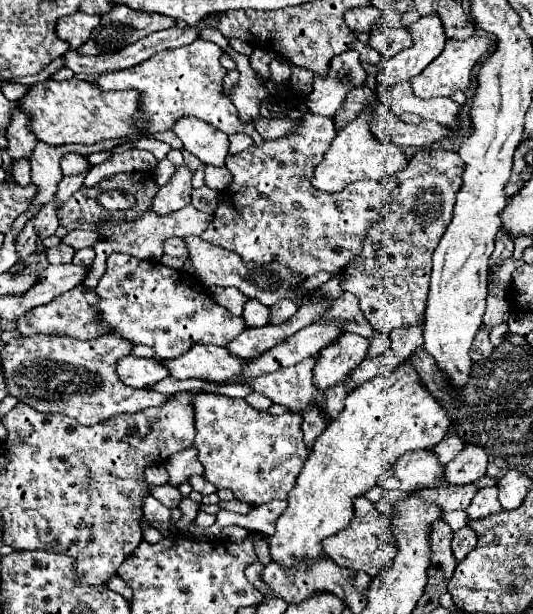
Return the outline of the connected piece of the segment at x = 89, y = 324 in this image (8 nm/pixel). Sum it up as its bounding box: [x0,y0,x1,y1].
[17,285,107,339]

